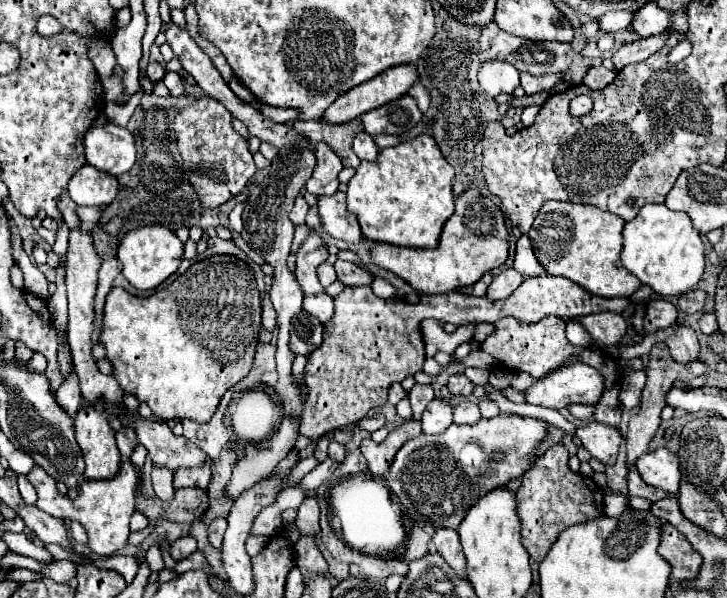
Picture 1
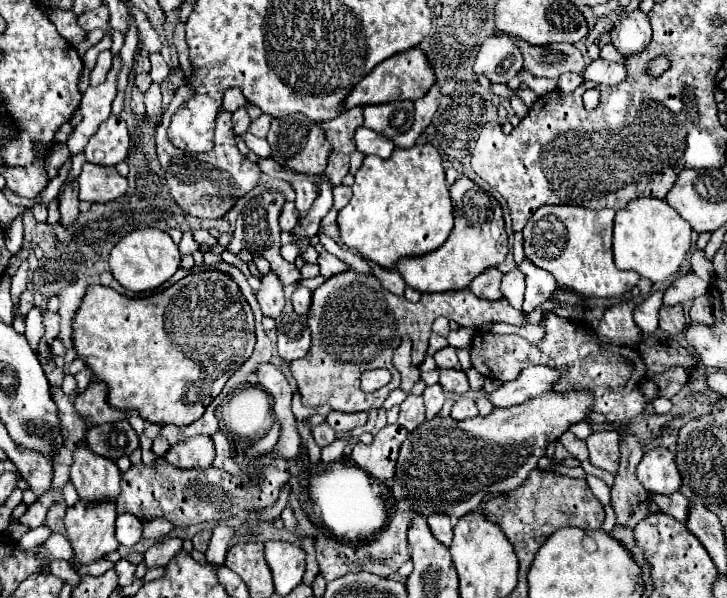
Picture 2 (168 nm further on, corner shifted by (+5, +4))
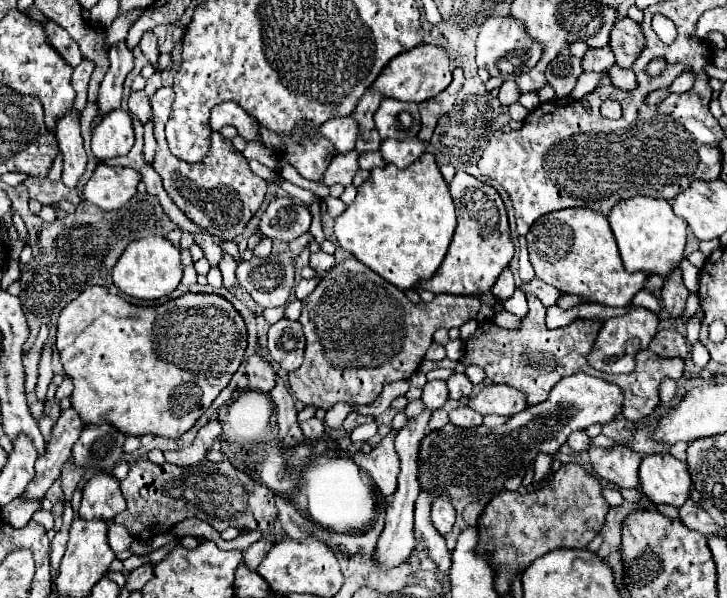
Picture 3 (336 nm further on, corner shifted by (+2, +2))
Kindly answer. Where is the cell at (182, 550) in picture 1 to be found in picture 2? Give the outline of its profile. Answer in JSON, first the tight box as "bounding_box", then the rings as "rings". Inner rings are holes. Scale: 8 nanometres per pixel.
{"bounding_box":[144,538,182,568],"rings":[[[164,538],[162,542],[154,544],[152,548],[148,548],[144,552],[144,562],[148,564],[148,568],[166,566],[176,556],[176,552],[180,552],[180,550],[182,550],[180,538]]]}

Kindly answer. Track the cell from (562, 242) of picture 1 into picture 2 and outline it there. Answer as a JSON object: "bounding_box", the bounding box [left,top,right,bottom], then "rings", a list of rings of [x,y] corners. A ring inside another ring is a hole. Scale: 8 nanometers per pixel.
{"bounding_box":[524,206,640,298],"rings":[[[540,206],[524,226],[524,252],[538,268],[548,270],[560,286],[582,296],[612,298],[630,292],[640,276],[616,268],[612,260],[612,226],[616,212],[612,208],[586,210],[582,206]]]}

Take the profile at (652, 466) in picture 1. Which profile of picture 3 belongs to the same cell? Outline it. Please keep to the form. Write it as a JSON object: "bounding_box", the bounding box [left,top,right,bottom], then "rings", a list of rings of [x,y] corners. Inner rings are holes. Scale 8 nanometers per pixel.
{"bounding_box":[639,454,691,508],"rings":[[[649,454],[639,466],[643,494],[653,504],[669,504],[681,508],[691,490],[687,464],[671,454]]]}

